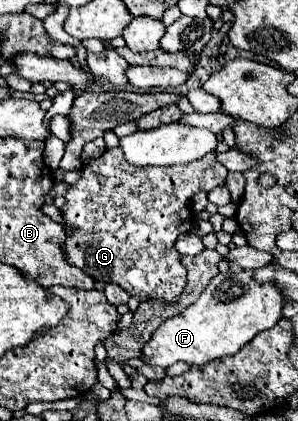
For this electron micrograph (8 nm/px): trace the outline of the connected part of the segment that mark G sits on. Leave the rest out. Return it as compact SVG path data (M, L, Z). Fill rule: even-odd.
M113 147L113 149L107 149L101 157L97 157L95 161L87 163L81 167L81 173L79 173L79 179L77 183L73 183L67 193L65 193L65 205L61 207L61 215L63 215L63 223L65 223L65 243L63 243L63 253L69 261L69 265L75 265L79 269L83 269L89 277L93 277L95 281L99 283L115 283L119 285L121 289L125 289L131 297L139 297L141 301L149 301L149 299L161 299L165 303L175 303L175 299L183 293L185 289L185 275L187 275L187 269L181 265L179 261L179 253L175 249L175 241L179 235L183 233L189 233L191 231L191 221L195 221L193 213L189 211L189 199L191 195L199 193L199 191L209 191L209 189L215 189L219 185L223 185L225 177L227 177L227 169L223 165L219 165L219 161L215 161L215 151L209 153L207 157L199 159L199 161L193 161L193 163L187 163L187 165L175 165L175 167L137 167L137 165L127 165L125 157L123 157L123 151L119 147Z

